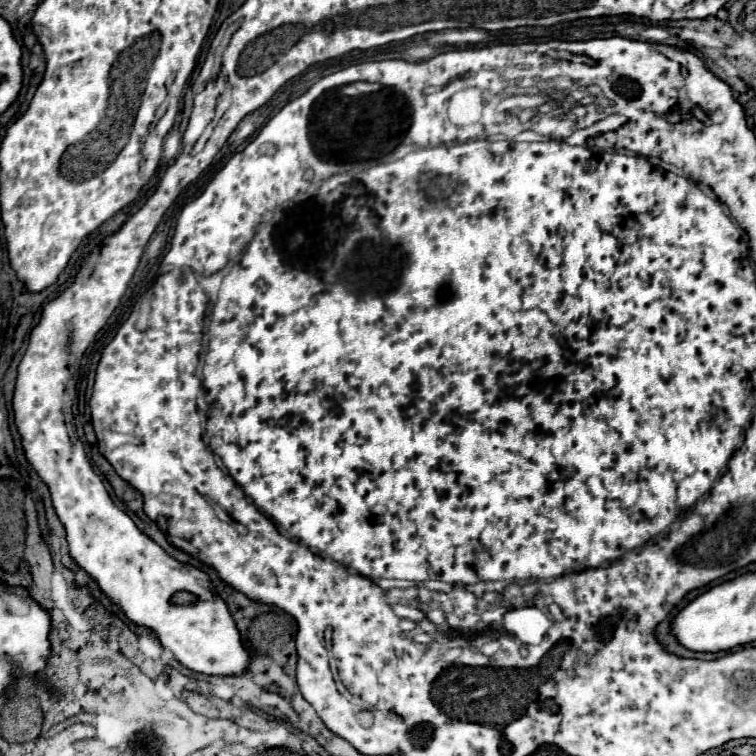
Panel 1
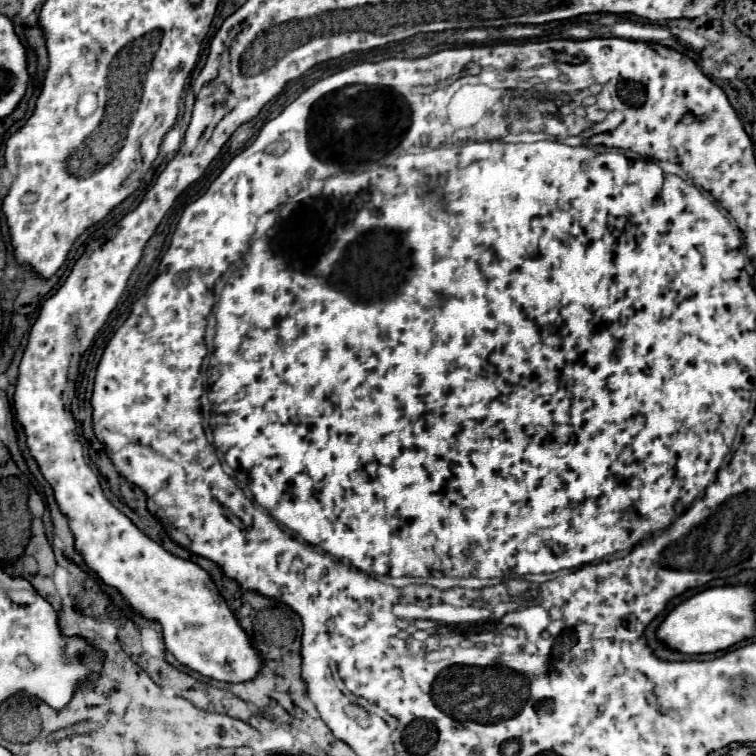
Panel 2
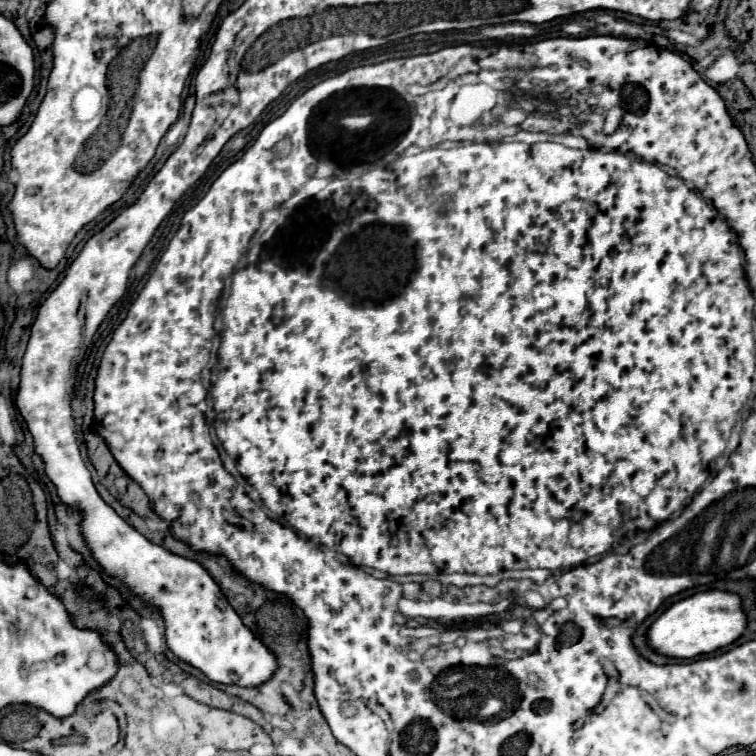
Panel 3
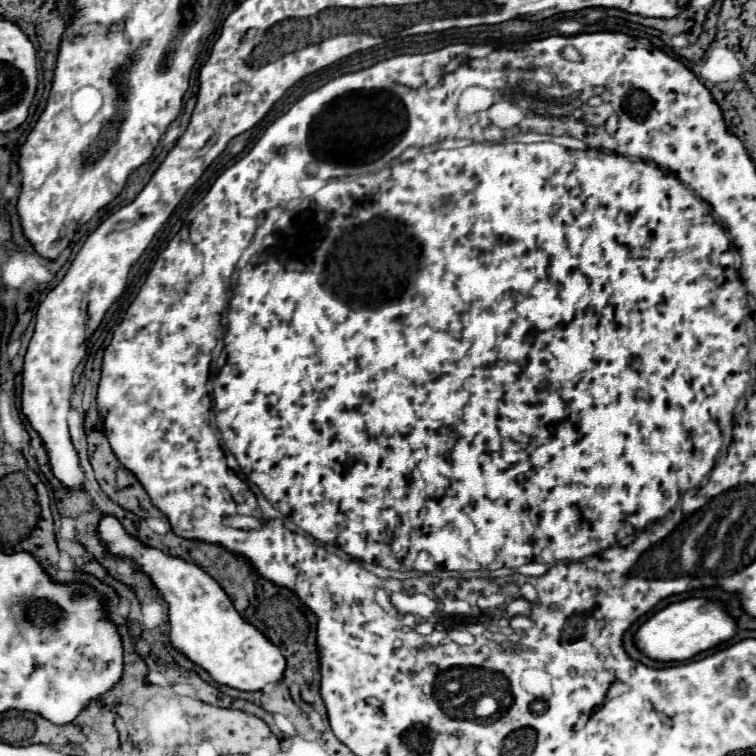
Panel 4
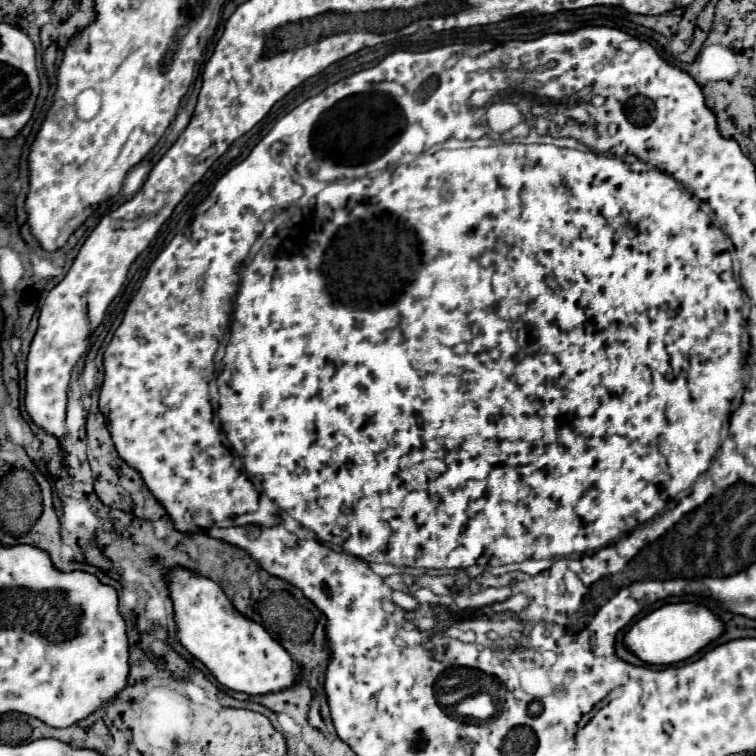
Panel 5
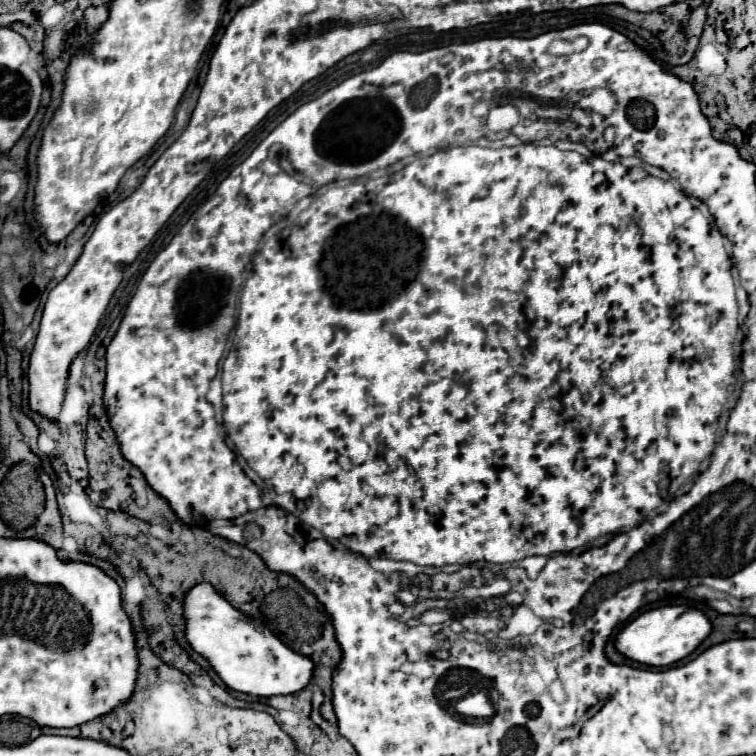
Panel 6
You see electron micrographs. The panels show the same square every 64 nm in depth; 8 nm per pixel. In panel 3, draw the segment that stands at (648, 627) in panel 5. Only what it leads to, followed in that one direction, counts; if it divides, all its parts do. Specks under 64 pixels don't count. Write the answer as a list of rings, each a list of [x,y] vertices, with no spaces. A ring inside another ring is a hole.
[[[720,590],[698,592],[664,610],[646,630],[646,640],[656,654],[670,658],[694,658],[724,648],[740,638],[746,628],[746,616],[740,608],[740,596]]]

